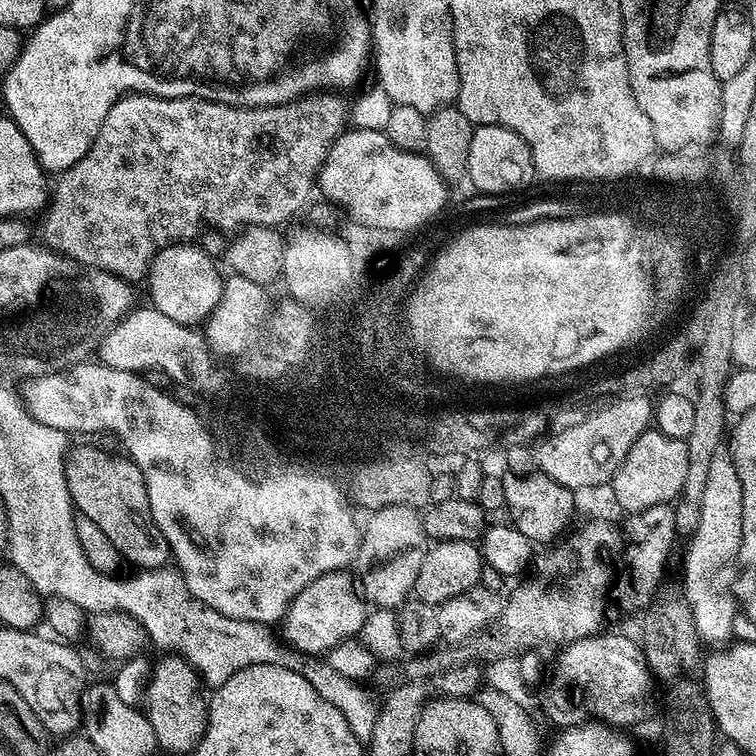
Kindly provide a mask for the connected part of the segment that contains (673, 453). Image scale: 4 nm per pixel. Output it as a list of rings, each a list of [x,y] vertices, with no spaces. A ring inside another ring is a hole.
[[[655,430],[643,432],[630,446],[622,466],[610,481],[618,502],[622,502],[625,513],[641,512],[650,506],[672,504],[686,482],[686,468],[690,466],[687,440],[670,438]]]

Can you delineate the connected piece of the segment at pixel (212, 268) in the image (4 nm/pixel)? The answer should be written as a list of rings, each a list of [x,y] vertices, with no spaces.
[[[195,243],[173,244],[163,248],[152,261],[146,285],[152,291],[153,307],[166,318],[189,326],[200,326],[212,315],[222,298],[225,277],[220,276],[217,261],[212,260]]]

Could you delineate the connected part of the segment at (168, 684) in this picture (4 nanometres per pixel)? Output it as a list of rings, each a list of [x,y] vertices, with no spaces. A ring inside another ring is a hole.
[[[164,654],[160,661],[151,665],[150,675],[142,693],[142,708],[146,713],[150,726],[154,726],[157,745],[168,752],[184,752],[190,754],[198,746],[208,725],[208,700],[206,688],[196,669],[182,656]]]

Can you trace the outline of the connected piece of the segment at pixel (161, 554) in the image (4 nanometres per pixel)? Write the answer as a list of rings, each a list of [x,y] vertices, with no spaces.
[[[75,447],[65,468],[75,511],[96,523],[99,530],[114,544],[120,557],[133,564],[133,569],[163,568],[169,563],[168,543],[150,514],[146,482],[136,470],[133,460],[115,460],[110,453],[100,448]]]

